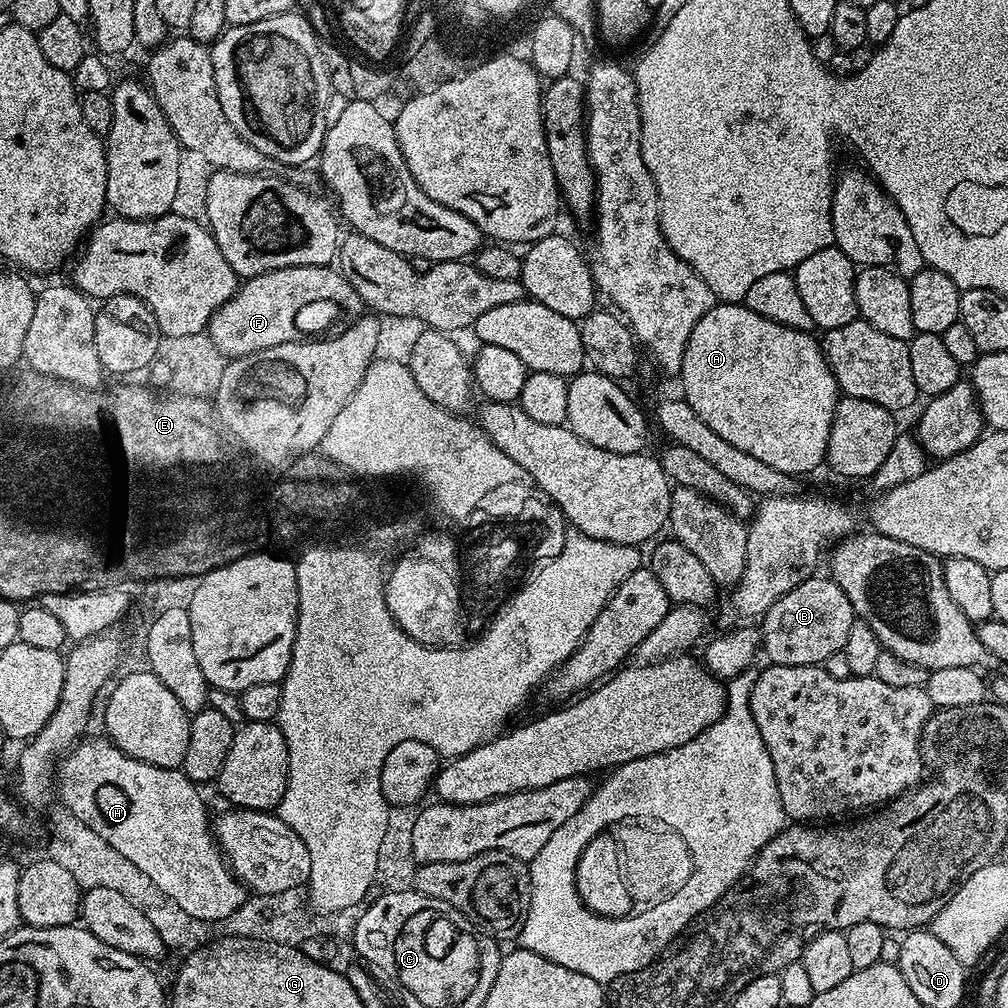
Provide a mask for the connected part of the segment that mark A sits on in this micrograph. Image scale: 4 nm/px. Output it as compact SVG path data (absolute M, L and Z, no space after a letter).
M718 302L694 326L690 342L686 342L686 354L678 373L684 387L682 399L730 446L754 454L754 458L766 462L766 466L774 466L774 470L793 474L812 472L825 463L838 399L836 376L824 356L821 341L814 337L812 332L770 322L770 318L754 314L743 302Z

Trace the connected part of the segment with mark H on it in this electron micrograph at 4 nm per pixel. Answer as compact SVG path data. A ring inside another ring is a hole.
M84 738L61 759L54 776L54 792L65 805L67 812L74 814L98 838L102 838L122 858L134 862L146 878L161 894L174 901L190 918L223 922L234 910L238 910L246 899L246 889L229 868L215 837L210 831L208 808L200 797L201 789L192 783L180 768L159 768L126 755L111 740L88 740Z

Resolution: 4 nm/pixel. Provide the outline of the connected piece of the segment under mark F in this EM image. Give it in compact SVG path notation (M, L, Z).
M294 266L247 277L210 318L206 335L225 358L249 356L270 346L294 344L301 338L327 333L343 312L348 318L356 318L364 311L354 286L335 267Z

